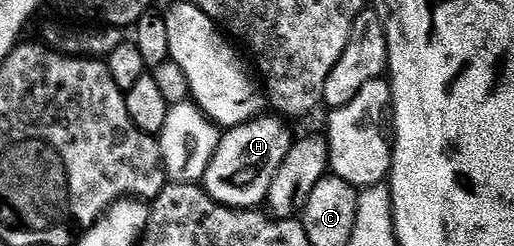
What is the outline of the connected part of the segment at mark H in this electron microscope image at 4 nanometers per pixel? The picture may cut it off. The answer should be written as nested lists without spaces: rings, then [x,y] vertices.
[[[265,114],[222,133],[225,135],[215,147],[203,177],[203,187],[215,202],[231,209],[256,209],[266,201],[272,180],[293,143],[293,135],[277,118]]]

